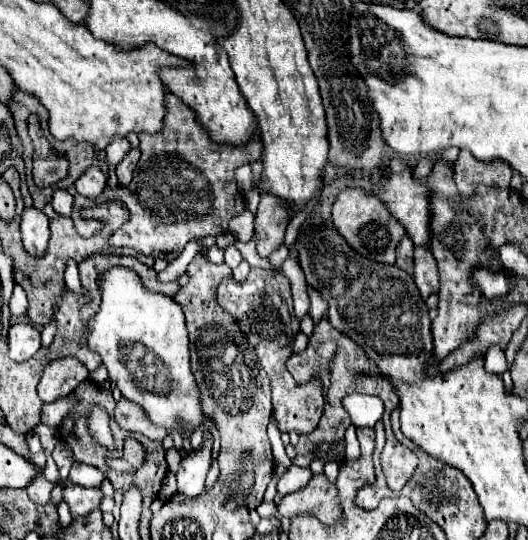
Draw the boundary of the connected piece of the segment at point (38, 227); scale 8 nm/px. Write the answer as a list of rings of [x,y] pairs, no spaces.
[[[34,206],[24,208],[20,232],[22,232],[22,242],[26,252],[38,256],[46,250],[46,244],[50,240],[50,230],[48,230],[48,218],[44,212],[36,210]]]

